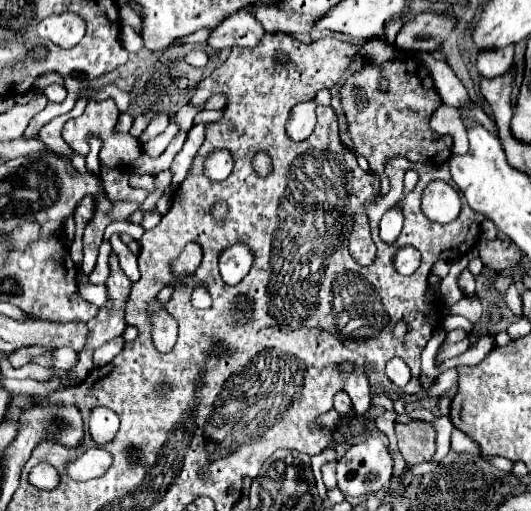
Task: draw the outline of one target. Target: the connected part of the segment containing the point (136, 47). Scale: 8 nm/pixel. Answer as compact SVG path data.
M122 25L120 33L121 43L129 53L137 53L144 46L141 36L129 25Z

